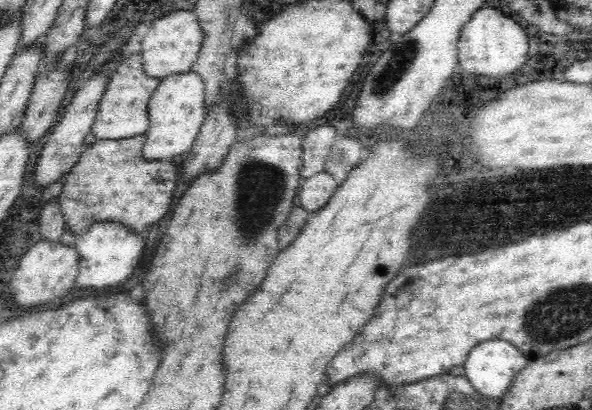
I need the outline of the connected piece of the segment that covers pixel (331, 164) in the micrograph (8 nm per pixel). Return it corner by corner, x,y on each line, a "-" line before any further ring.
340,138
340,141
335,141
331,147
325,163
325,170
338,182
339,186
364,156
363,142

